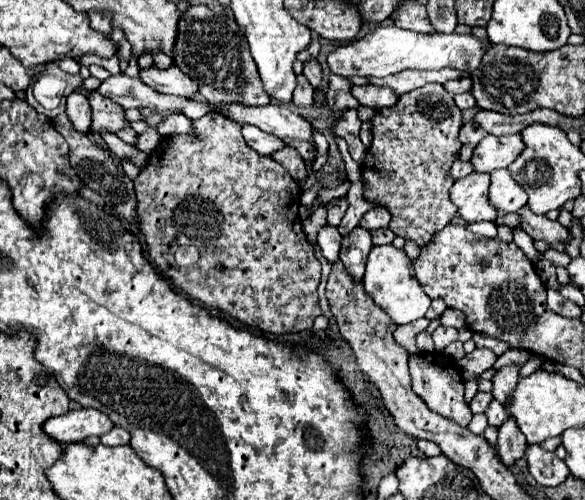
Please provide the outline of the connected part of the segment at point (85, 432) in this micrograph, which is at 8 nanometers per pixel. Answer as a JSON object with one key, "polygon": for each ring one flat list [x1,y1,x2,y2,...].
{"polygon":[[78,408,70,410,62,416,48,418,44,422,44,432,60,444,68,444,72,440,82,442,88,436,102,436,110,432,114,424,102,412,94,408]]}

